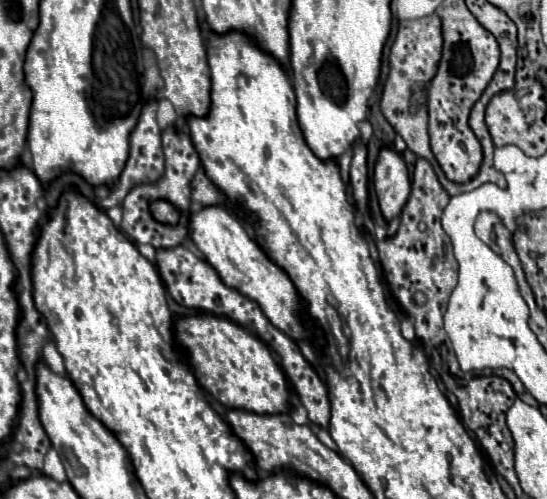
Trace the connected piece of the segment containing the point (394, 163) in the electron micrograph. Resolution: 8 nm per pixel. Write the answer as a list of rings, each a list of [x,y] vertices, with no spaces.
[[[381,150],[375,166],[375,190],[385,220],[391,222],[399,218],[409,200],[411,184],[405,162],[395,150]]]

